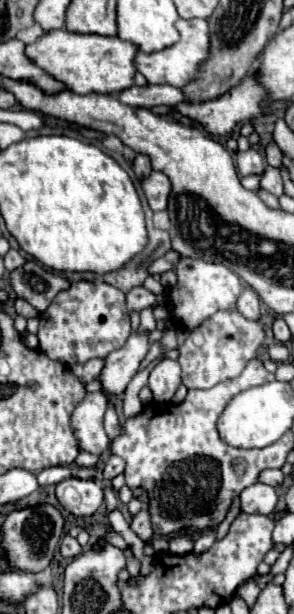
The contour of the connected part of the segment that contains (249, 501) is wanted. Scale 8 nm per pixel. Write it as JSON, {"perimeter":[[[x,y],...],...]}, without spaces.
{"perimeter":[[[252,484],[240,494],[240,508],[248,514],[272,514],[276,508],[278,496],[272,486],[266,484]]]}

